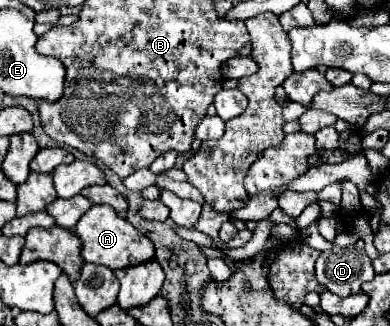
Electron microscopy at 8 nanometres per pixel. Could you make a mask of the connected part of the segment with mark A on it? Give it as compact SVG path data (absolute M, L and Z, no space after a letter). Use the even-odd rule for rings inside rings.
M93 205L75 225L75 235L81 239L81 257L85 263L99 263L109 269L125 269L129 265L139 265L149 259L153 259L155 249L153 243L137 233L129 221L113 213L113 207L109 205Z

